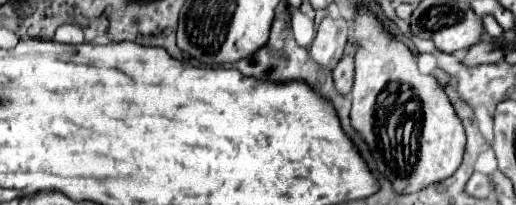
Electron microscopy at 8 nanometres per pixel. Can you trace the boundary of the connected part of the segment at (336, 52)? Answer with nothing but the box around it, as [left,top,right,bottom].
[310,18,348,70]

